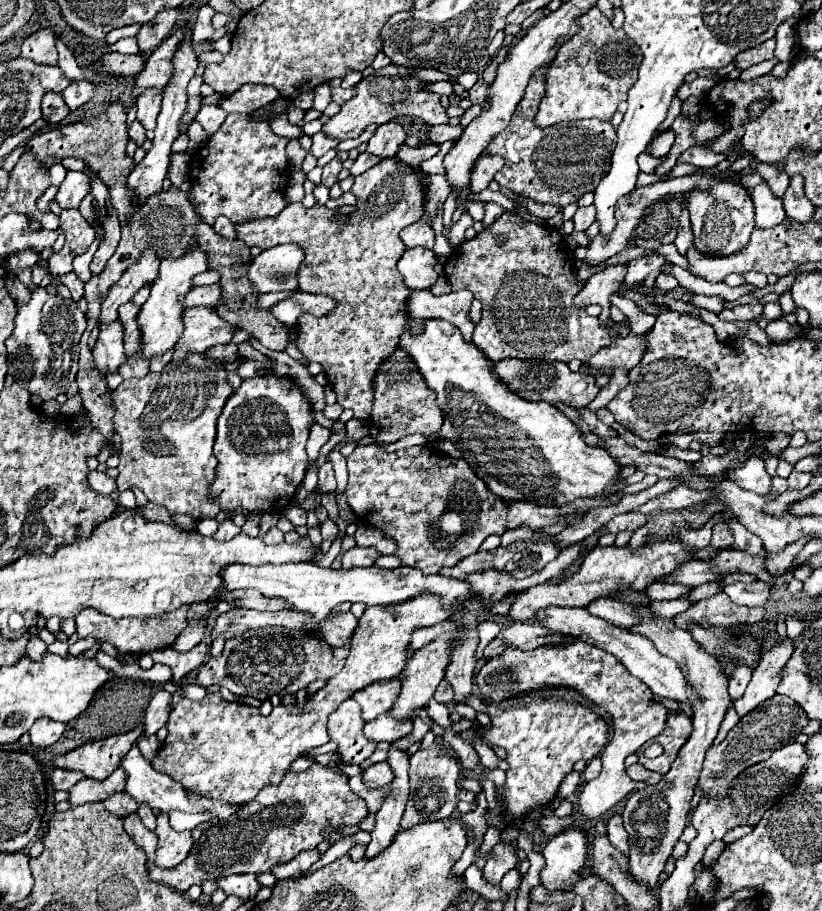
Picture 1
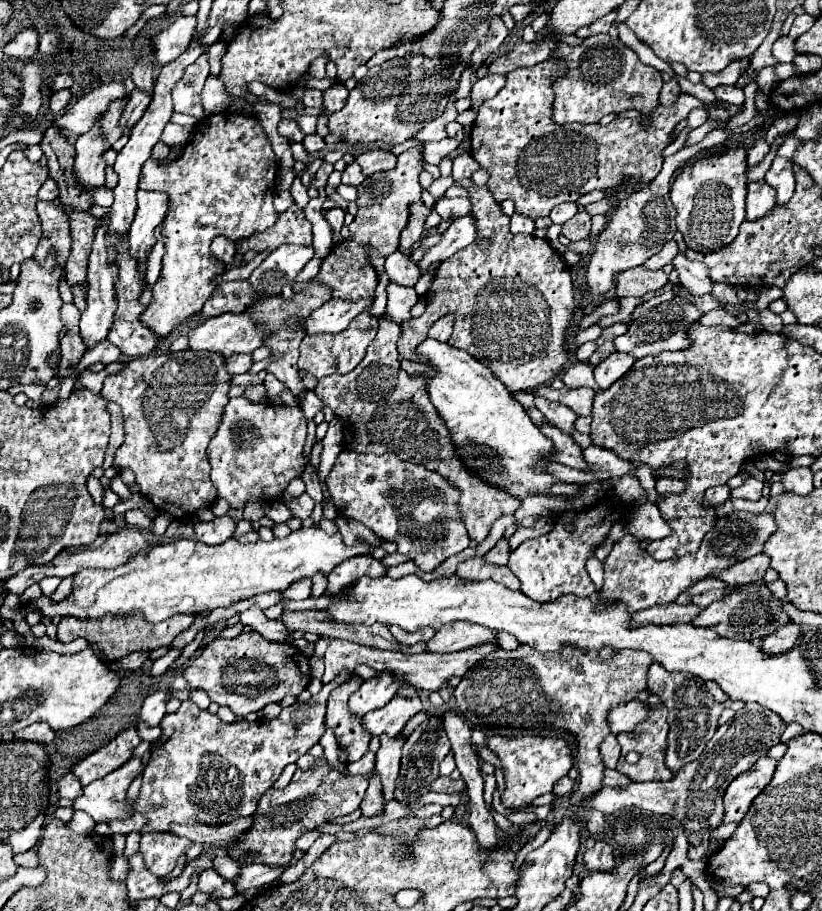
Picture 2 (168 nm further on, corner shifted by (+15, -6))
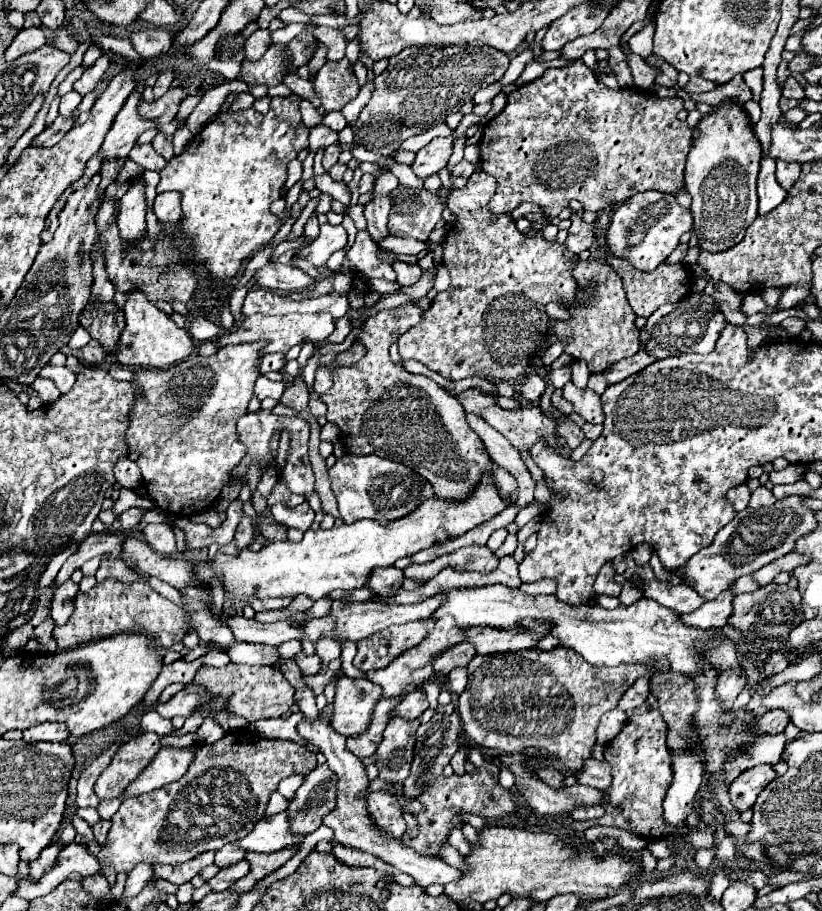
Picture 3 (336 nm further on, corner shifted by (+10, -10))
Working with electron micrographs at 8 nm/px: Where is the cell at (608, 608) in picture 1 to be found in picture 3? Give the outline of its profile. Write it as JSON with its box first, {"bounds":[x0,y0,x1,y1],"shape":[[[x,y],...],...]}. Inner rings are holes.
{"bounds":[682,590,734,630],"shape":[[[726,590],[718,598],[704,602],[698,610],[684,614],[682,622],[692,628],[702,628],[702,630],[724,628],[728,616],[732,612],[732,600],[734,600],[734,594],[730,590]]]}

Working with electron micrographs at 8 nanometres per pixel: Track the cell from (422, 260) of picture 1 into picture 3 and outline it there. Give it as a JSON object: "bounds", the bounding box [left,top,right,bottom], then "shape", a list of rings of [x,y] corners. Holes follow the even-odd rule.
{"bounds":[392,262,422,286],"shape":[[[394,262],[392,264],[396,274],[398,274],[398,284],[400,286],[412,286],[420,280],[422,268],[418,264],[404,264],[404,262]]]}

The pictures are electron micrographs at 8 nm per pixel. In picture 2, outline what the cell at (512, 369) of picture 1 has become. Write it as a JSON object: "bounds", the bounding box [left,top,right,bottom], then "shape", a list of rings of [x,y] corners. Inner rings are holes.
{"bounds":[533,386,595,416],"shape":[[[541,386],[533,390],[535,396],[541,396],[545,400],[555,400],[565,406],[569,406],[577,416],[589,416],[591,414],[591,404],[595,392],[591,388],[567,388],[563,386],[561,390],[555,390],[551,386]]]}

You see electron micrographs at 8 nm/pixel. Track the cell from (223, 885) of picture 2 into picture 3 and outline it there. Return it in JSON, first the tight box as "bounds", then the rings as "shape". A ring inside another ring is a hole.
{"bounds":[208,860,248,892],"shape":[[[242,860],[226,870],[220,870],[208,884],[214,892],[224,892],[228,886],[232,886],[236,880],[240,880],[246,872],[248,872],[248,864],[246,864],[246,860]]]}

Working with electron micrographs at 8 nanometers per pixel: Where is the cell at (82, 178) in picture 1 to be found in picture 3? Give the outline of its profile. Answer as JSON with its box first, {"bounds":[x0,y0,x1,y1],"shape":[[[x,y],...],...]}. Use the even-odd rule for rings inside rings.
{"bounds":[100,90,158,160],"shape":[[[134,90],[128,96],[122,110],[118,112],[118,116],[116,116],[110,132],[106,134],[102,148],[100,148],[106,154],[106,160],[128,156],[128,152],[134,148],[138,136],[144,130],[158,126],[158,124],[154,124],[154,120],[148,120],[148,118],[138,114],[140,102],[142,102],[142,92]]]}

